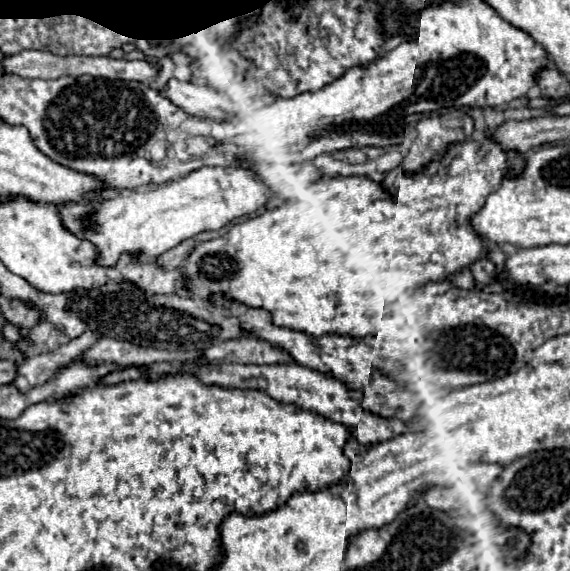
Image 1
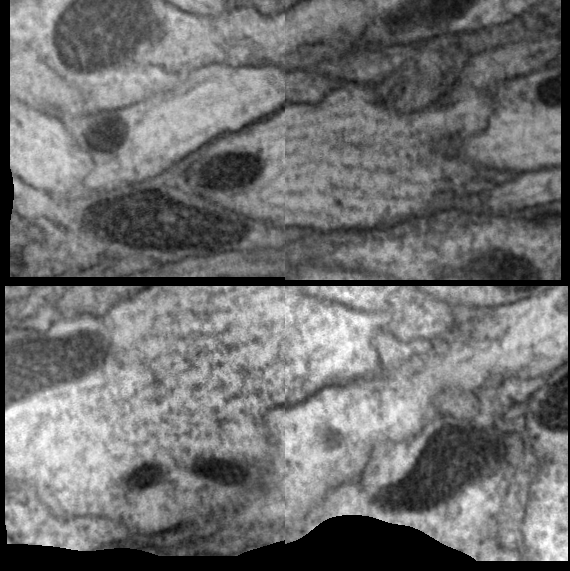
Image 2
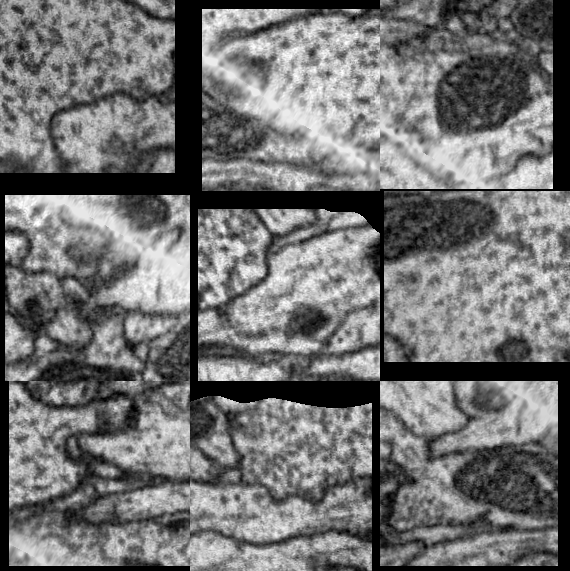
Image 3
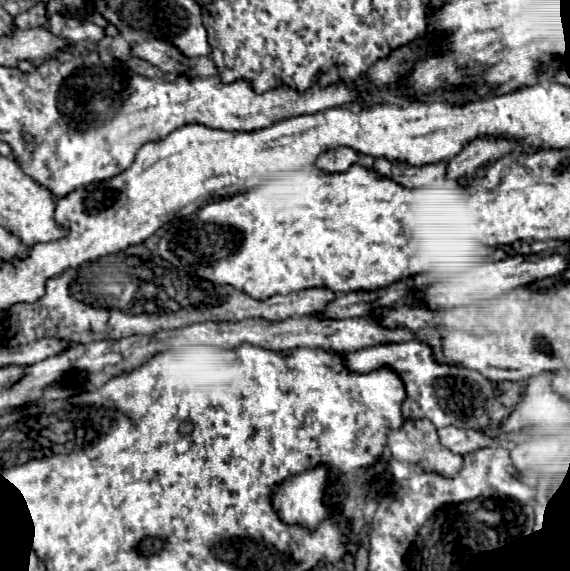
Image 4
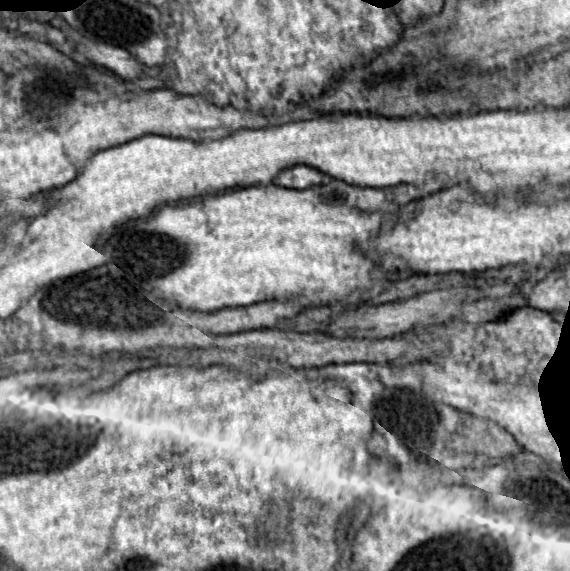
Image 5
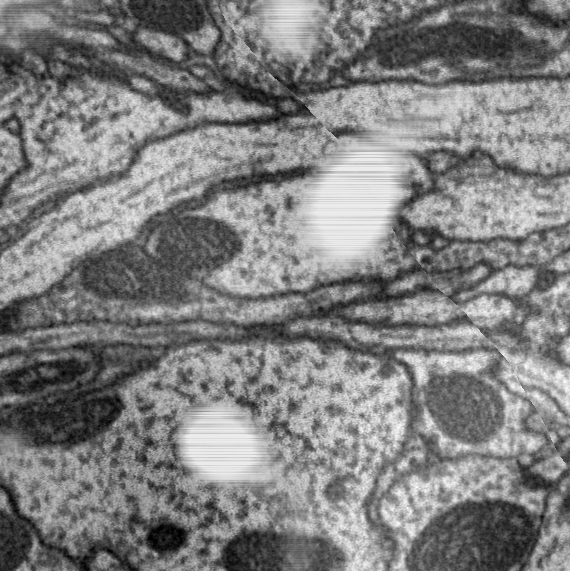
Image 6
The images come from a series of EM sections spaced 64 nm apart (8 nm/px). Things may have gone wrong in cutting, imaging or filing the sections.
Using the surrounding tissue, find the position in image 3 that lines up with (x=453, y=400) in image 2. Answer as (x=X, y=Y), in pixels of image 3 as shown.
(x=70, y=335)

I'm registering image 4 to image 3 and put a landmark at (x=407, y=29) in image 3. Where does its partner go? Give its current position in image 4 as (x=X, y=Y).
(x=14, y=39)

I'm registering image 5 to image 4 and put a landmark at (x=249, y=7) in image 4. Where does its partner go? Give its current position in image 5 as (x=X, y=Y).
(x=214, y=20)

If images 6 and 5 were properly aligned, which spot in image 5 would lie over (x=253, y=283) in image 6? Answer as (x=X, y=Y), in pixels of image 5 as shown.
(x=196, y=296)

